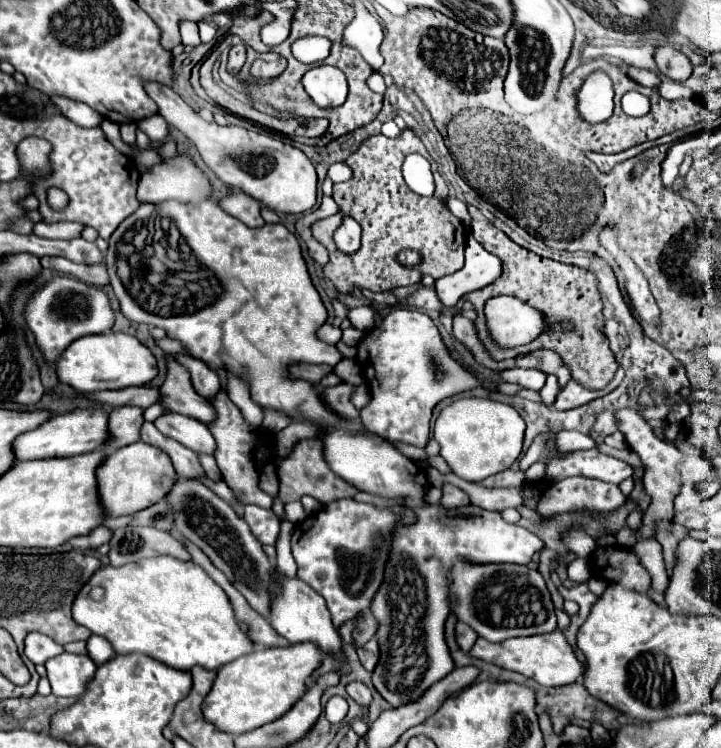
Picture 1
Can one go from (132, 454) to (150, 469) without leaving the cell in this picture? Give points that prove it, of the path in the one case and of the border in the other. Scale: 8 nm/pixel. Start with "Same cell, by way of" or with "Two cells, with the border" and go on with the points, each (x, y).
Same cell, by way of (138, 464)

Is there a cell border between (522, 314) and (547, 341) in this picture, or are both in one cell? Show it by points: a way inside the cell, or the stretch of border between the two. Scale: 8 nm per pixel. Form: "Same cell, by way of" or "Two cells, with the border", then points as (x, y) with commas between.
Two cells, with the border (515, 347), (527, 345), (527, 343), (534, 341), (544, 333), (568, 334), (568, 332), (573, 330)

